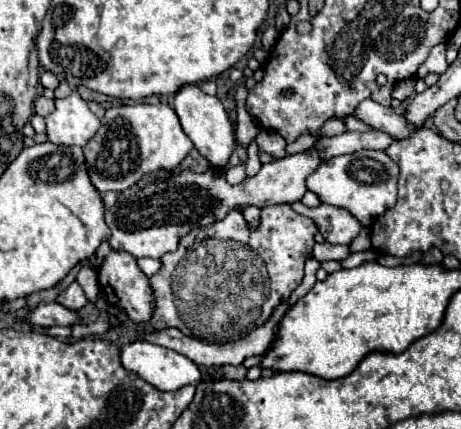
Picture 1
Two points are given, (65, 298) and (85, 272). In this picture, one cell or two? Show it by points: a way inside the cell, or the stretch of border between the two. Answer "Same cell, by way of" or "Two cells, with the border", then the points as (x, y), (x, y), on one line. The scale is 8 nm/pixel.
Two cells, with the border (76, 281), (81, 285), (81, 288), (83, 288), (83, 292), (85, 292), (85, 296), (88, 298), (88, 301)

